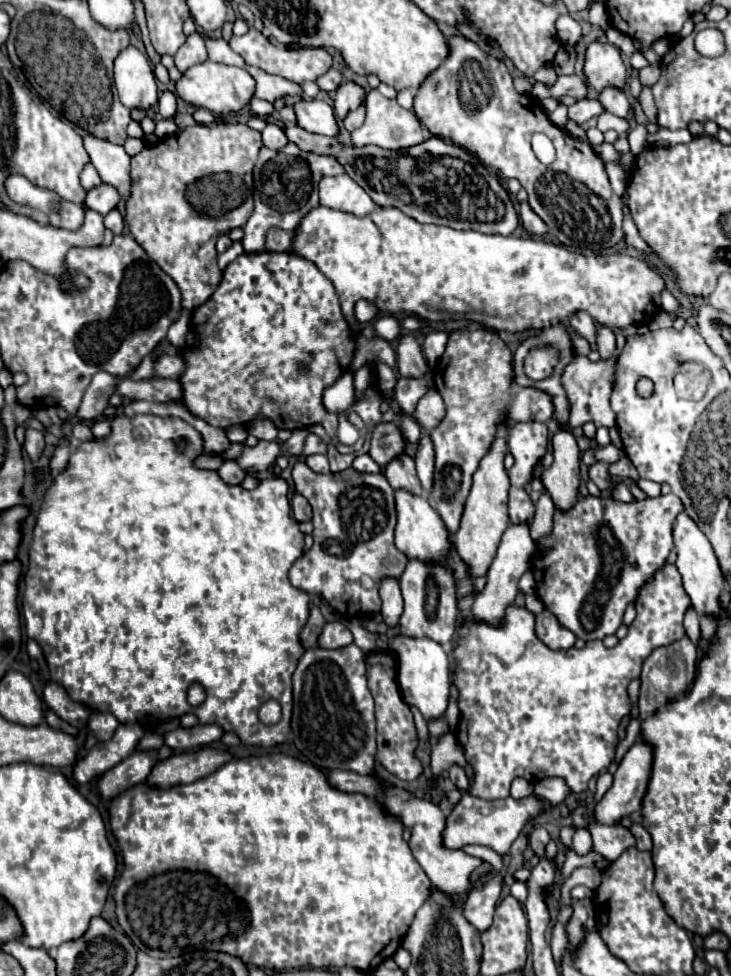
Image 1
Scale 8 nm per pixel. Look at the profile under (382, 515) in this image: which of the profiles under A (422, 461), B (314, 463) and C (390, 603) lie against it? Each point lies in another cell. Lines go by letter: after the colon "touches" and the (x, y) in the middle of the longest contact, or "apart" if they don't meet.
A: apart
B: touches (312, 469)
C: touches (379, 591)

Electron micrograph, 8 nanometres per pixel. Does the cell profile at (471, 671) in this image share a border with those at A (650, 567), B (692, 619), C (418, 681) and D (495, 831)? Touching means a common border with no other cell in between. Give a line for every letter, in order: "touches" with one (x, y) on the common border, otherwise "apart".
A: touches (647, 579)
B: touches (683, 620)
C: touches (449, 666)
D: touches (486, 799)

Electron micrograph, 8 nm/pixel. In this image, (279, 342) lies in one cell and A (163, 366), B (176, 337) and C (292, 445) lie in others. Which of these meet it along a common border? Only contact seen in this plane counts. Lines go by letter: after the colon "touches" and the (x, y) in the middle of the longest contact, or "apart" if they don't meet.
A: touches (184, 364)
B: touches (189, 320)
C: touches (299, 428)

